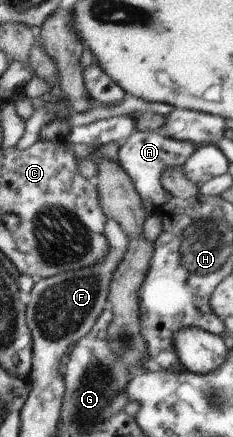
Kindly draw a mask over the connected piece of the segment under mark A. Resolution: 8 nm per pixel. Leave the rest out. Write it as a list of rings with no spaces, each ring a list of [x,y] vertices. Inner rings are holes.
[[[136,129],[131,134],[131,138],[120,145],[117,156],[118,162],[135,182],[142,198],[160,210],[161,206],[173,197],[173,194],[167,191],[161,182],[163,172],[167,168],[183,166],[197,149],[198,146],[193,142],[180,141],[168,137],[163,132],[147,132]]]

